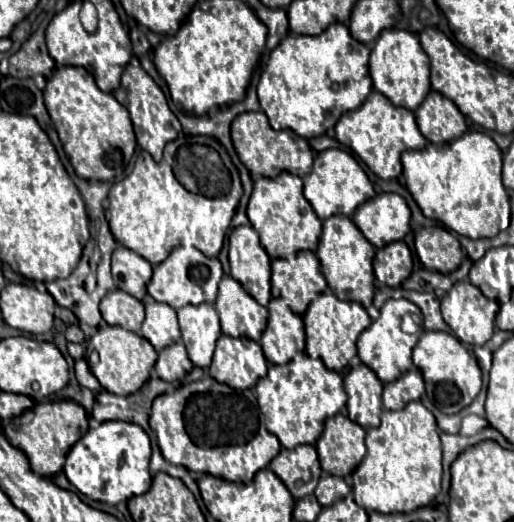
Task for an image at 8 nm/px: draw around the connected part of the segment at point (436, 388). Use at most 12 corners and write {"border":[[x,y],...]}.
{"border":[[422,332],[412,362],[426,396],[458,414],[482,388],[478,362],[448,332]]}

